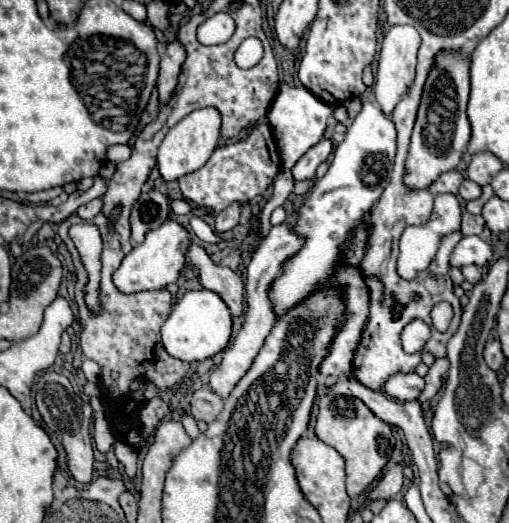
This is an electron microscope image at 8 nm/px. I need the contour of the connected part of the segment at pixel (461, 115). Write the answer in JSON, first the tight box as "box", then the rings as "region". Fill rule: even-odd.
{"box":[405,51,471,189],"region":[[[443,51],[437,55],[435,69],[429,73],[415,129],[411,135],[411,149],[405,161],[405,187],[427,189],[443,171],[451,171],[459,165],[461,155],[471,137],[471,125],[467,119],[469,101],[469,59],[461,53]]]}

